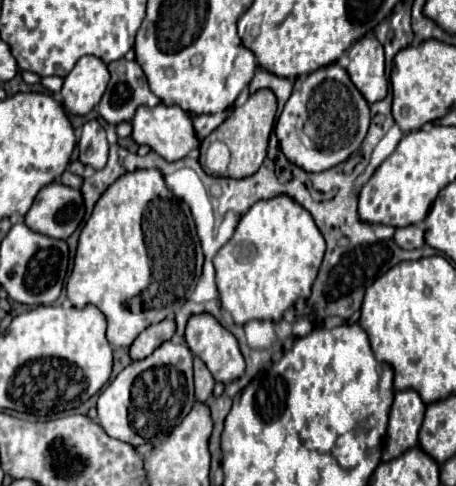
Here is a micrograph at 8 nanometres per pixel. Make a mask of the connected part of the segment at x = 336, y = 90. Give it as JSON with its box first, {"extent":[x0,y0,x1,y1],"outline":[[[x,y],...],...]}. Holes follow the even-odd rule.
{"extent":[274,64,370,172],"outline":[[[330,64],[306,76],[306,80],[302,82],[302,88],[298,92],[292,92],[292,96],[288,98],[276,122],[274,132],[278,136],[280,150],[292,164],[300,166],[306,172],[324,172],[344,162],[350,154],[354,154],[360,148],[368,132],[368,124],[370,124],[368,102],[356,90],[348,72],[340,64]],[[314,92],[316,92],[316,100],[314,100]],[[308,104],[316,104],[312,108],[322,108],[322,126],[316,126],[316,148],[314,150],[308,150],[298,140],[298,134],[296,134],[298,118],[308,118]]]}

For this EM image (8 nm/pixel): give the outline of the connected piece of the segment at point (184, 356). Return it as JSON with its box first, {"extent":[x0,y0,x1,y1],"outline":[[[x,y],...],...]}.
{"extent":[98,340,194,446],"outline":[[[172,340],[164,342],[160,348],[156,348],[148,358],[136,360],[130,366],[126,366],[100,394],[98,406],[100,406],[100,426],[110,438],[128,442],[132,446],[142,444],[160,444],[190,412],[194,404],[194,382],[192,382],[192,354],[184,344],[174,344]]]}

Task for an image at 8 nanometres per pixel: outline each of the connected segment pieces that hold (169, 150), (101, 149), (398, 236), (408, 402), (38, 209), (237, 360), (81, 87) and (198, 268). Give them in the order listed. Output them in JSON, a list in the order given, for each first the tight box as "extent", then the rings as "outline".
[{"extent":[130,104,200,162],"outline":[[[164,104],[154,106],[154,108],[138,106],[130,124],[132,124],[132,140],[140,146],[142,144],[150,146],[152,152],[160,154],[168,162],[176,162],[176,160],[184,158],[190,150],[200,146],[196,132],[192,128],[192,116],[178,106],[164,106]]]},{"extent":[78,120,108,170],"outline":[[[90,120],[82,128],[82,138],[78,142],[80,148],[80,162],[100,170],[106,166],[108,160],[108,140],[106,130],[98,124],[98,120]]]},{"extent":[394,226,424,250],"outline":[[[406,226],[406,228],[396,228],[394,242],[404,248],[404,250],[414,250],[424,246],[424,230],[420,226]]]},{"extent":[382,390,426,462],"outline":[[[414,390],[394,394],[394,404],[388,418],[388,432],[382,450],[382,462],[398,458],[404,450],[418,444],[418,430],[424,420],[426,406]]]},{"extent":[26,182,84,240],"outline":[[[52,182],[36,196],[26,214],[26,226],[40,234],[66,240],[84,220],[84,212],[80,190]]]},{"extent":[186,314,244,384],"outline":[[[194,314],[188,320],[186,342],[192,354],[204,360],[216,382],[228,384],[244,374],[244,358],[236,338],[210,314]]]},{"extent":[62,56,110,114],"outline":[[[82,56],[64,78],[62,104],[70,114],[88,114],[102,98],[110,80],[106,64],[96,56]]]},{"extent":[66,170,204,346],"outline":[[[136,170],[120,176],[98,200],[92,216],[84,224],[74,258],[74,270],[66,283],[67,297],[76,308],[94,304],[108,320],[106,340],[116,346],[130,346],[136,336],[152,322],[158,324],[182,306],[202,274],[204,254],[198,236],[184,214],[182,202],[166,188],[162,174],[152,170]]]}]

